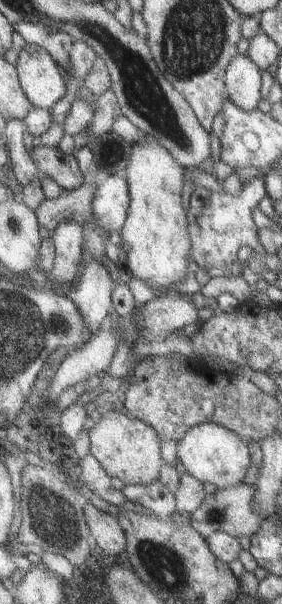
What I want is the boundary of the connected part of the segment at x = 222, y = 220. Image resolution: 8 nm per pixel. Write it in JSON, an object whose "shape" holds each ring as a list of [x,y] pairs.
{"shape":[[[260,175],[246,182],[240,195],[208,191],[206,188],[193,189],[187,211],[191,259],[211,278],[242,275],[243,266],[238,262],[238,249],[242,246],[255,248],[258,244],[257,227],[252,221],[251,211],[266,194],[264,178]]]}

